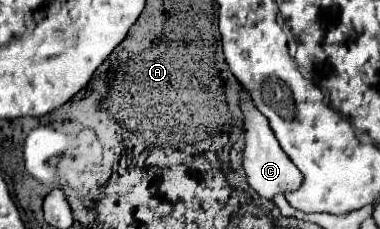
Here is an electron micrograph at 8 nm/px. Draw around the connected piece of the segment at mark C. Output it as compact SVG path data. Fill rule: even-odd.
M240 88L240 108L244 114L244 148L242 148L242 168L246 172L246 180L248 184L264 198L272 200L274 192L284 194L288 190L298 188L298 184L302 182L302 174L298 172L298 168L292 164L292 160L282 152L274 132L270 130L270 124L266 120L266 116L262 116L254 102L250 100L246 88Z

